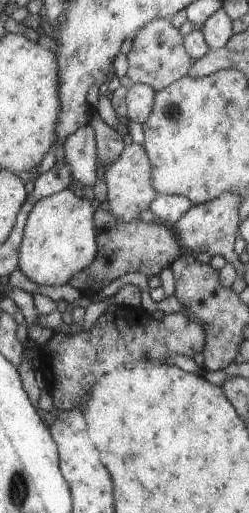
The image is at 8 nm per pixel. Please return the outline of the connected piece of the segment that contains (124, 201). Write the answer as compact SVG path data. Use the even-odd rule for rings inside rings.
M133 142L124 145L118 158L104 167L102 176L107 186L105 202L109 211L125 223L136 218L157 198L158 192L153 189L151 182L151 162L142 145Z

